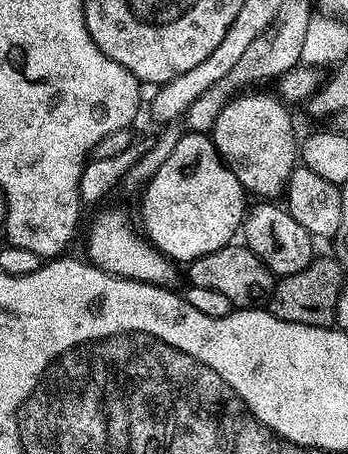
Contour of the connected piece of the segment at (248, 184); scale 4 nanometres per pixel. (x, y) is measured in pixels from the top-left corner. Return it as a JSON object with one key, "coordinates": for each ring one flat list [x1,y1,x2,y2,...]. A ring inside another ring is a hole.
{"coordinates":[[242,93,231,99,216,117,212,138,218,156,236,173,240,185,251,196,270,201,281,196,290,174,300,163,300,139,294,136,291,108,281,98],[278,195,278,196,274,196]]}

